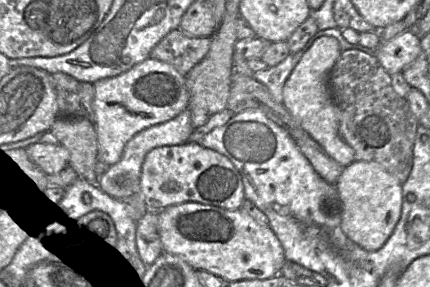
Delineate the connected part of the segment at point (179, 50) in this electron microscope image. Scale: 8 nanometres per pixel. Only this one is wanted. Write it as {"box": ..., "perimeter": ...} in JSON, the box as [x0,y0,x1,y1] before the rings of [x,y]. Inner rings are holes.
{"box":[150,29,212,77],"perimeter":[[[175,29],[151,50],[150,58],[172,65],[187,77],[193,67],[208,54],[212,40],[211,37],[192,37]]]}

